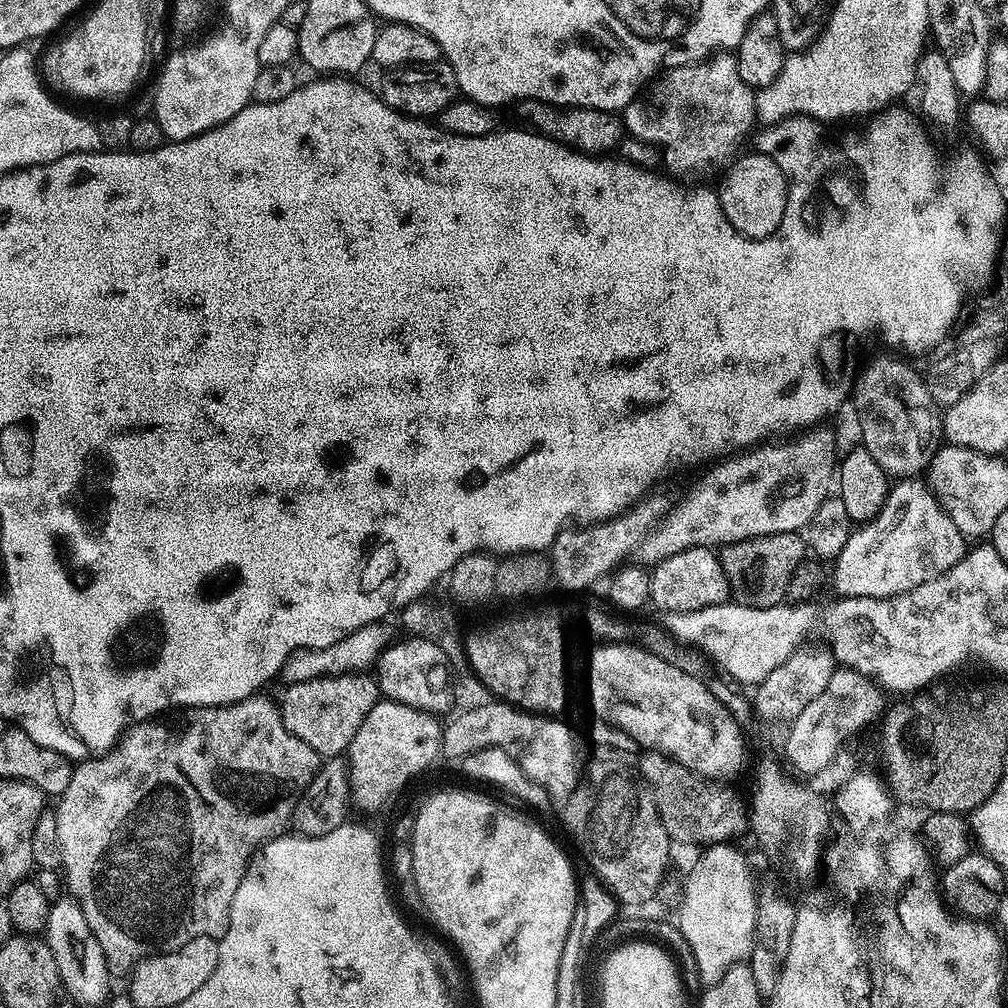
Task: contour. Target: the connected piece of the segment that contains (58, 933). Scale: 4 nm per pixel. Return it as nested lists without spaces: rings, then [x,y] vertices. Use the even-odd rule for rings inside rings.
[[[64,894],[51,901],[48,909],[48,925],[44,927],[43,935],[54,954],[63,991],[68,991],[69,998],[77,1000],[80,1004],[103,1005],[110,996],[108,963],[102,946],[98,946],[98,938],[94,938],[86,922],[86,914],[82,914],[82,906],[75,898]]]

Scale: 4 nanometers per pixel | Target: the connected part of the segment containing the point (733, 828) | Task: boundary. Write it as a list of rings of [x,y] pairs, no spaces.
[[[648,752],[640,762],[639,773],[646,779],[656,799],[663,826],[673,843],[686,846],[729,843],[749,829],[749,809],[741,793],[727,785],[716,785],[658,752]]]

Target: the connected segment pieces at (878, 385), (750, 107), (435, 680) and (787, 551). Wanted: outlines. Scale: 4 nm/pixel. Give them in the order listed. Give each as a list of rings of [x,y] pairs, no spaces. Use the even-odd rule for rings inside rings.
[[[876,356],[869,362],[865,368],[861,367],[858,372],[858,383],[854,388],[854,400],[856,396],[856,416],[860,419],[860,436],[862,439],[862,446],[873,455],[874,460],[878,462],[878,466],[882,466],[882,470],[889,478],[916,478],[927,469],[928,465],[932,463],[934,454],[942,446],[942,416],[938,411],[938,405],[933,399],[929,385],[924,382],[923,378],[903,360],[905,357],[900,356]]]
[[[716,54],[698,64],[683,64],[661,72],[630,103],[623,105],[622,112],[627,135],[659,150],[663,167],[668,167],[667,175],[672,178],[688,176],[691,172],[708,172],[711,168],[727,169],[741,155],[752,127],[758,124],[756,92],[749,84],[742,82],[738,62],[732,54]]]
[[[409,635],[406,640],[389,643],[374,665],[374,679],[389,700],[396,700],[421,712],[441,714],[452,707],[449,665],[446,654],[434,640]]]
[[[800,532],[755,536],[737,544],[723,545],[718,555],[722,570],[728,579],[731,595],[746,606],[769,608],[785,603],[790,578],[794,578],[798,562],[806,558],[806,540]]]

